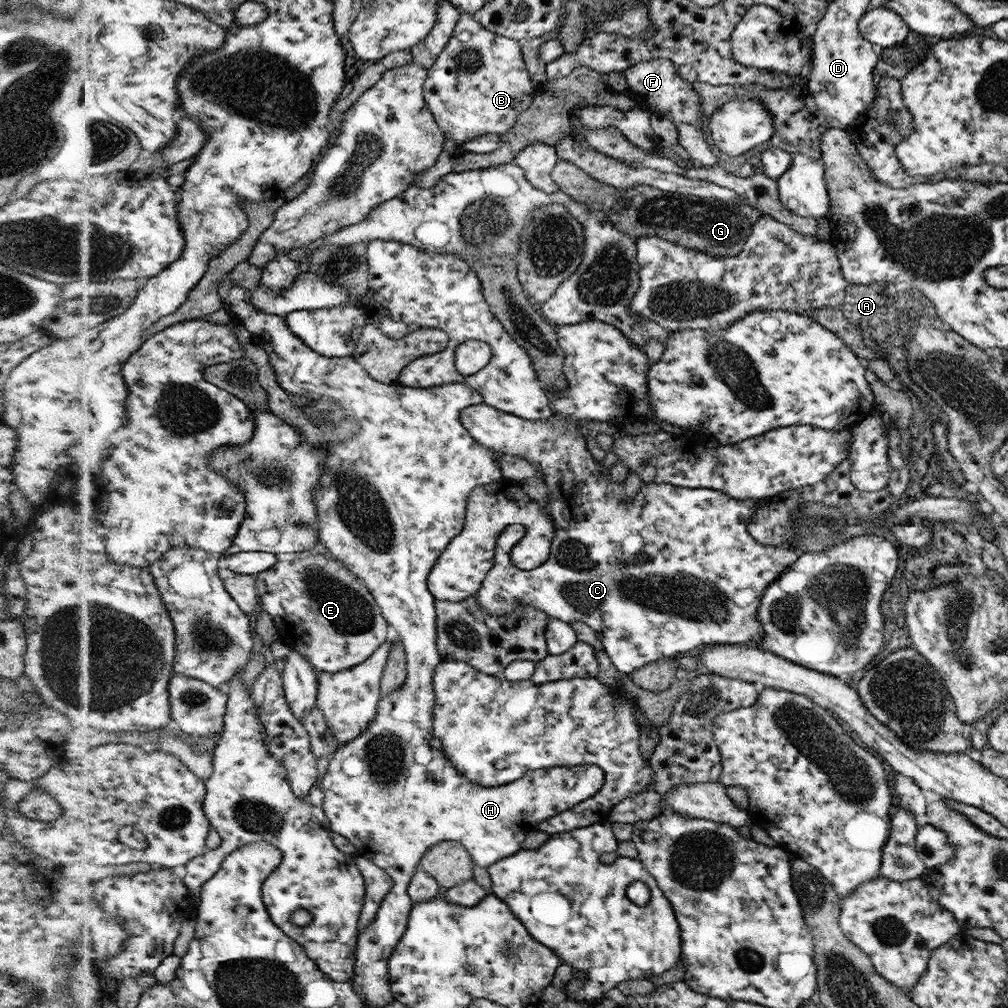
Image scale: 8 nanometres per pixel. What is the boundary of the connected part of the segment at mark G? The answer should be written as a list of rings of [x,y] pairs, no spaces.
[[[558,160],[551,172],[552,181],[558,185],[562,195],[587,206],[587,214],[604,212],[616,226],[630,238],[660,237],[688,250],[696,250],[710,256],[730,258],[738,256],[745,249],[751,236],[758,212],[746,206],[736,206],[714,198],[699,198],[674,192],[663,192],[656,187],[638,184],[630,190],[620,190],[599,182],[585,170],[567,160]]]

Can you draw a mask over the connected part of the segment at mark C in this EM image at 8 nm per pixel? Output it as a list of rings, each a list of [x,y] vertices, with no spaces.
[[[486,402],[477,405],[467,406],[462,410],[460,418],[463,425],[473,435],[478,443],[491,447],[492,450],[498,450],[504,455],[522,456],[526,461],[538,465],[539,476],[546,483],[549,499],[540,504],[543,510],[547,510],[551,514],[551,518],[555,519],[555,537],[552,537],[551,554],[546,562],[532,570],[522,570],[516,566],[513,559],[516,547],[522,546],[523,529],[521,525],[511,526],[507,532],[503,534],[500,541],[499,556],[495,560],[495,566],[487,574],[483,580],[482,588],[478,590],[479,605],[489,615],[507,615],[512,612],[518,605],[530,605],[531,607],[543,610],[550,619],[562,620],[562,622],[586,622],[590,628],[597,633],[597,638],[602,642],[604,650],[611,658],[612,665],[618,671],[626,674],[634,673],[662,658],[675,658],[676,656],[692,653],[697,648],[704,645],[747,645],[752,642],[762,641],[766,634],[763,634],[763,623],[758,619],[758,608],[762,604],[763,594],[772,582],[778,580],[780,574],[790,568],[792,564],[800,558],[801,553],[794,550],[782,549],[782,547],[773,547],[764,545],[755,539],[748,524],[754,517],[755,510],[759,508],[759,502],[754,498],[737,499],[731,495],[719,490],[709,488],[684,488],[672,486],[671,484],[644,483],[640,491],[632,500],[624,501],[624,482],[613,482],[608,478],[609,470],[602,468],[602,462],[594,460],[591,452],[587,447],[586,441],[582,438],[577,429],[577,422],[572,417],[552,414],[547,419],[542,420],[526,420],[513,414],[502,412],[497,408],[488,406]]]

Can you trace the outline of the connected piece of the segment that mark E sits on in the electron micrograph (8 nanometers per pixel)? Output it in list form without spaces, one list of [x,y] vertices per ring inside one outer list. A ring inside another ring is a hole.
[[[315,554],[290,561],[280,561],[270,570],[256,576],[261,596],[262,610],[268,611],[279,626],[280,636],[293,649],[306,654],[312,665],[328,673],[344,672],[362,665],[380,645],[386,642],[387,619],[382,618],[379,604],[372,600],[367,586],[338,560],[331,560],[326,554]]]

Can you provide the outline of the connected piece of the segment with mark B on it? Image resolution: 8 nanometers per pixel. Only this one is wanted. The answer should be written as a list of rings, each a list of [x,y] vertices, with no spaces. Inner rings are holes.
[[[461,13],[448,44],[440,55],[436,56],[433,66],[427,70],[426,84],[423,85],[427,106],[440,130],[456,144],[460,145],[483,134],[501,135],[508,132],[514,126],[518,114],[531,105],[538,87],[533,84],[528,74],[520,44],[521,41],[500,37],[495,32],[486,30],[473,18],[472,13]]]

